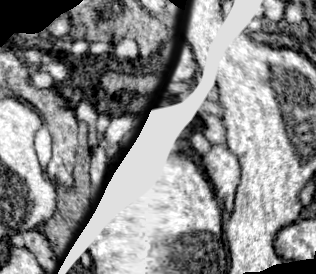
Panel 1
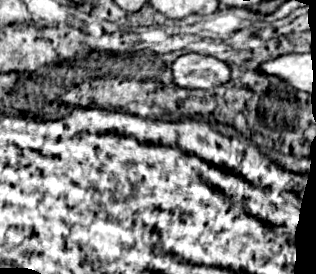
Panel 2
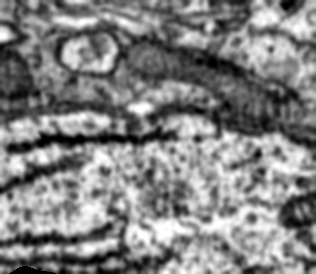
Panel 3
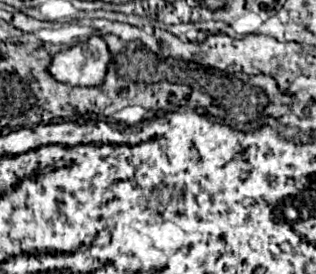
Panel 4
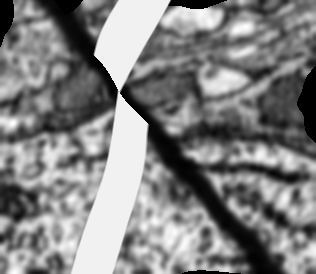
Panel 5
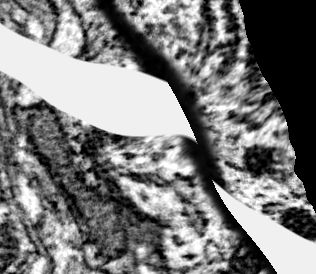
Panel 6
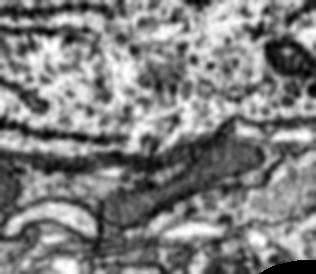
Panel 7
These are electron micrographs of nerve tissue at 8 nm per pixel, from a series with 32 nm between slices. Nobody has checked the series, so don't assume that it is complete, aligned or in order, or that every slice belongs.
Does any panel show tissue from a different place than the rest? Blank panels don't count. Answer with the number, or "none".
1

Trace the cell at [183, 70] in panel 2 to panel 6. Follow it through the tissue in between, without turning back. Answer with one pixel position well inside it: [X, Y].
[68, 44]

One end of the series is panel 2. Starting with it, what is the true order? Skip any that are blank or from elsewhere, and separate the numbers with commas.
2, 3, 4, 5, 6, 7

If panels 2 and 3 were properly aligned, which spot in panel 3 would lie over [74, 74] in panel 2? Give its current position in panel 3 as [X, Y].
[219, 76]

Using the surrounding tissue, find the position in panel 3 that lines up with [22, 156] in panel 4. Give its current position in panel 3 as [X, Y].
[31, 148]

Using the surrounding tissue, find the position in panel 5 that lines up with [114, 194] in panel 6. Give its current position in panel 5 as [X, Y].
[95, 112]

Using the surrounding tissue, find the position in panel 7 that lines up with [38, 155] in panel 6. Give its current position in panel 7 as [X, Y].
[151, 218]

